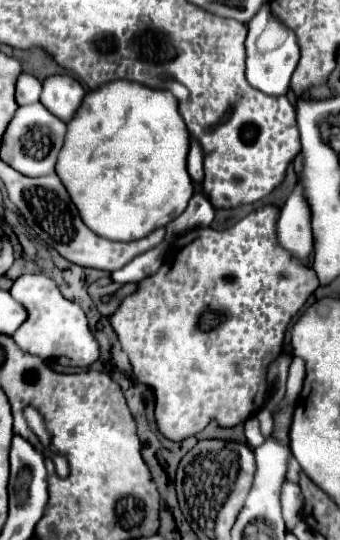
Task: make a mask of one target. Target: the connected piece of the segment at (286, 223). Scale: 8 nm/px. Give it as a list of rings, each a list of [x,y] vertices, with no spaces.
[[[302,155],[294,159],[294,171],[298,175],[298,183],[294,191],[290,193],[288,201],[280,209],[278,219],[278,241],[284,249],[288,249],[294,257],[308,263],[312,253],[312,227],[310,227],[310,205],[306,201],[304,189],[300,185],[300,173],[302,173]]]

